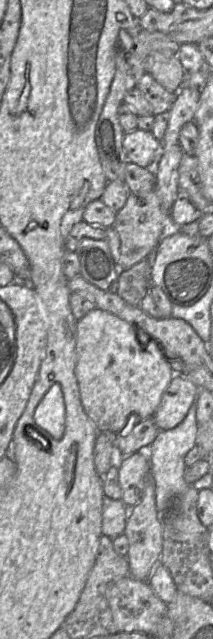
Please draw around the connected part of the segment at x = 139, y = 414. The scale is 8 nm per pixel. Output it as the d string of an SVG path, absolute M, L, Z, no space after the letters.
M94 308L76 323L76 365L83 409L101 433L120 434L153 416L173 378L159 344L115 315Z

